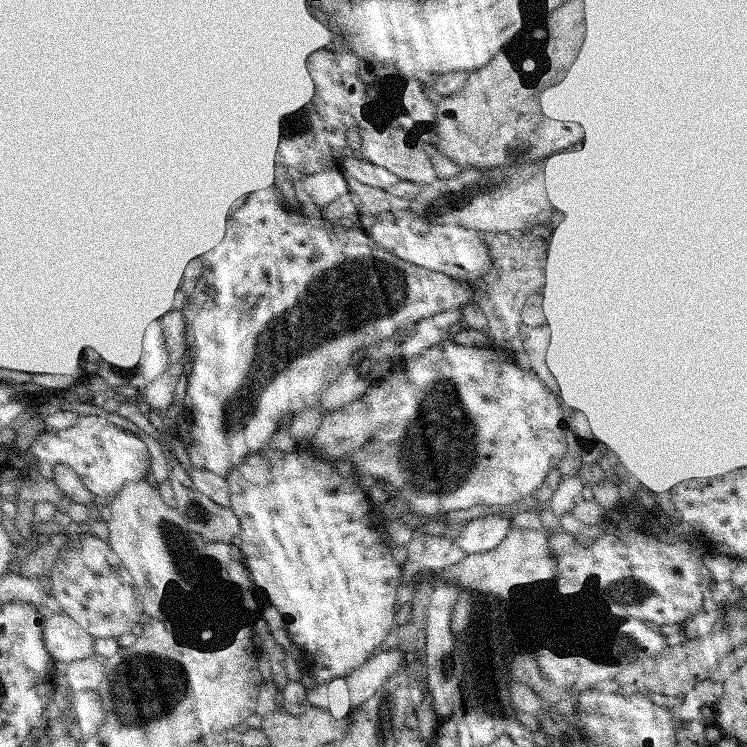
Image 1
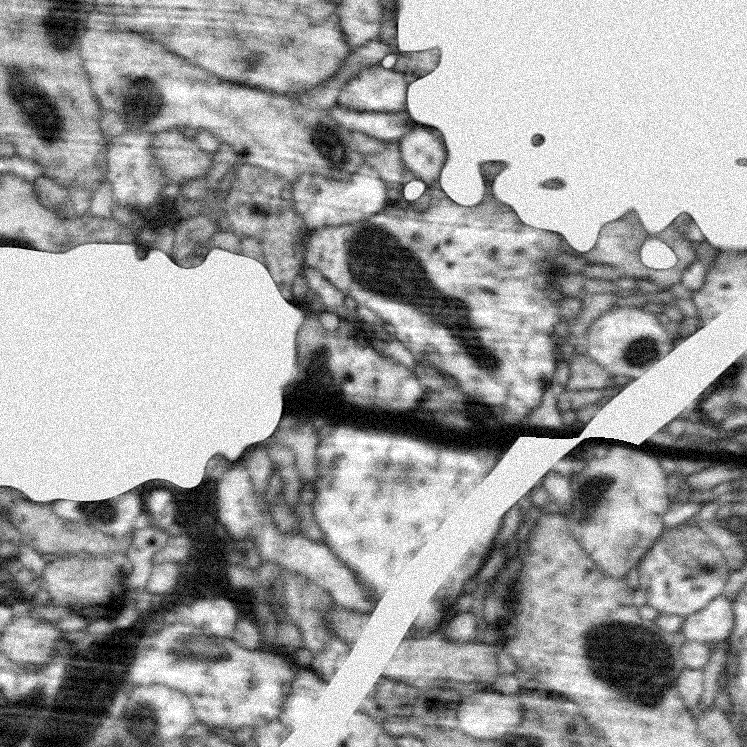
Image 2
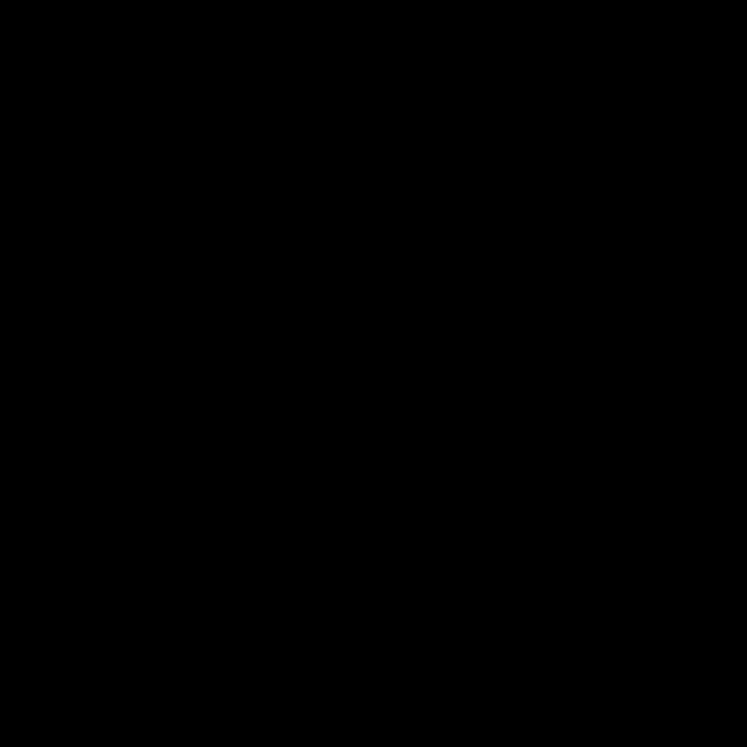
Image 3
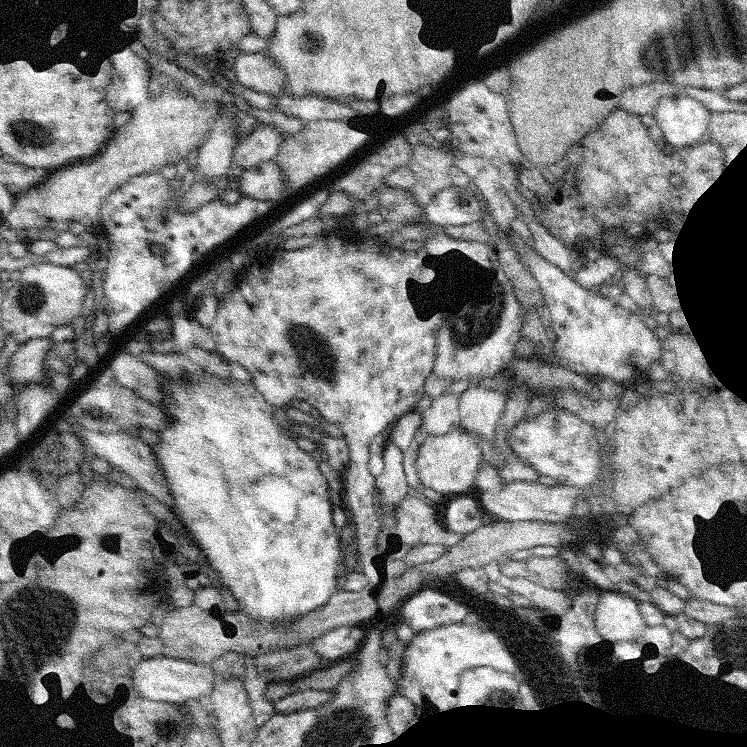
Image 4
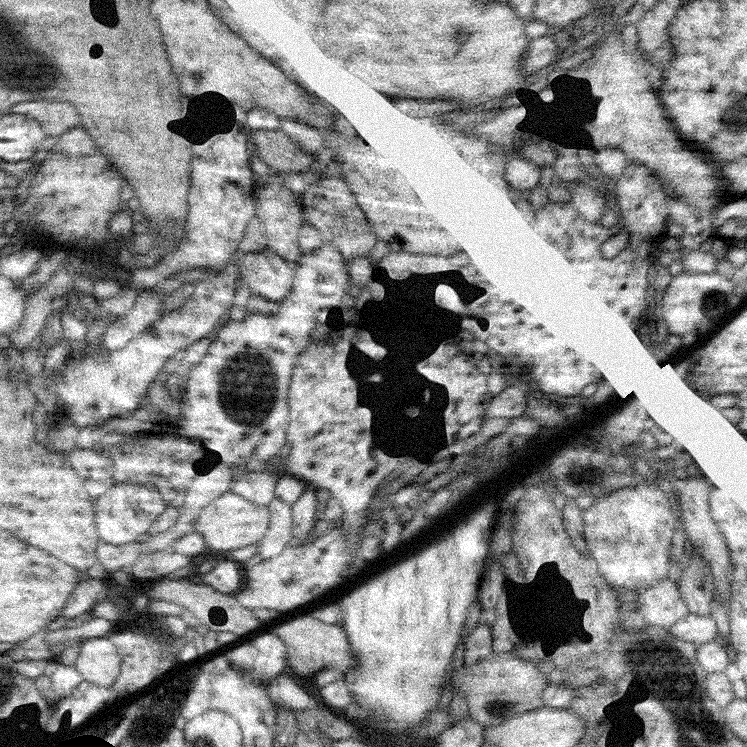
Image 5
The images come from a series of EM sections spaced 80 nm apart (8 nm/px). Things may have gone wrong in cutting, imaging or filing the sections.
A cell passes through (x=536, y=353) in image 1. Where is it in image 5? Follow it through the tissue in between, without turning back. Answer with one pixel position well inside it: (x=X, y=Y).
(x=278, y=209)

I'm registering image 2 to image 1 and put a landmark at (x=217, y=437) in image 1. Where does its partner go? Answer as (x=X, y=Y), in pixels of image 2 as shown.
(x=518, y=396)

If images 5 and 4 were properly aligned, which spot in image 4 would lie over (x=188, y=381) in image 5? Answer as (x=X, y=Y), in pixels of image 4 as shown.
(x=527, y=311)

